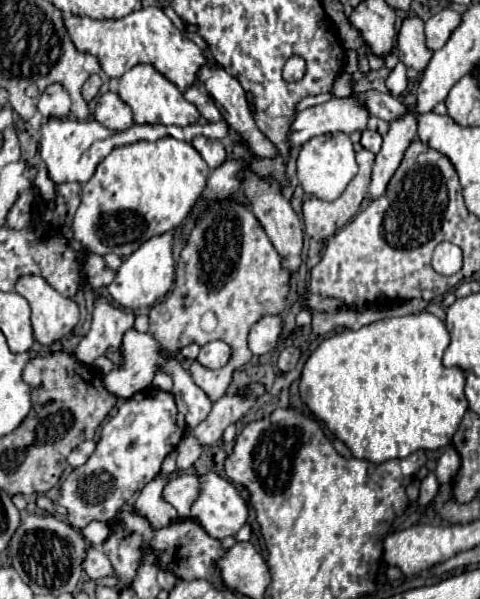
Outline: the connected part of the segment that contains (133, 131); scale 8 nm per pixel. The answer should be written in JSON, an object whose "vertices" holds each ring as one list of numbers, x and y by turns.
{"vertices":[[49,119,45,125,41,125,41,141,39,141,39,155,45,161,49,175,55,183,87,183,99,161,103,161,113,147,129,145,135,141,157,141,161,137,172,136,181,141,191,142,194,137,205,133,205,125,198,123,186,126,165,126,165,125,133,125,127,131,111,131,105,129,95,119,91,121,71,121,71,119]]}

